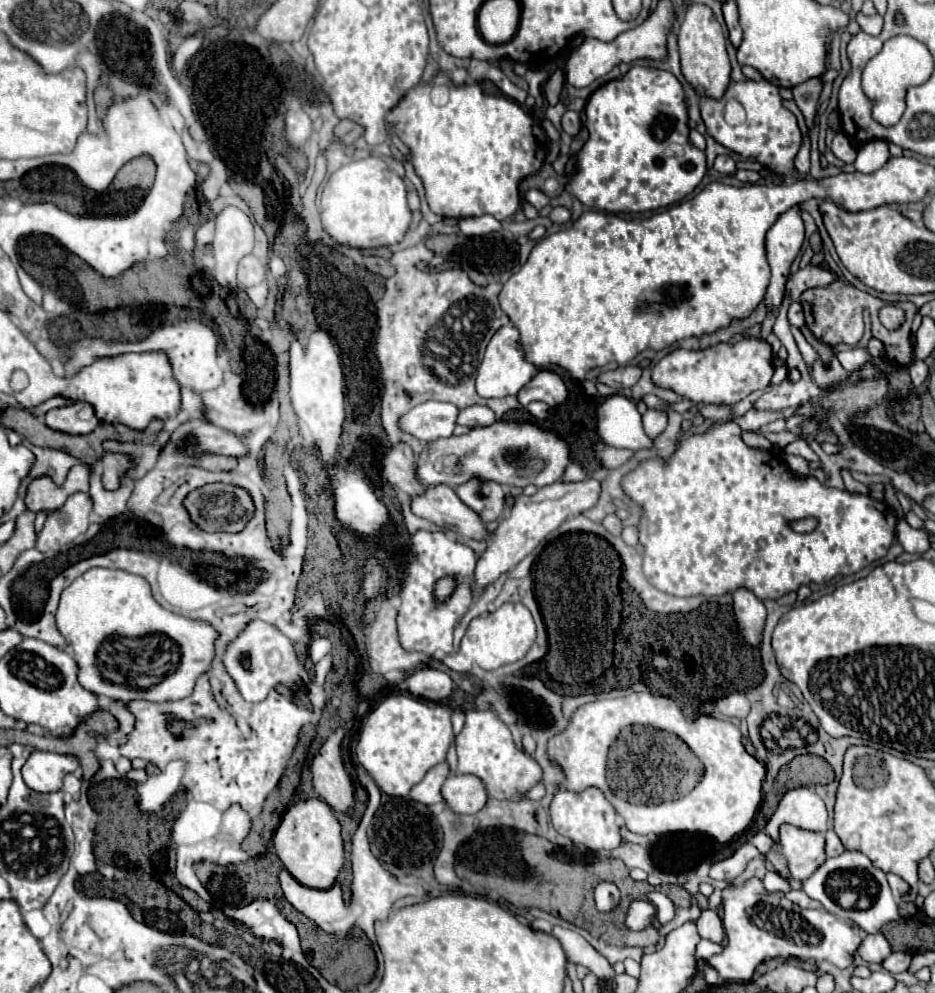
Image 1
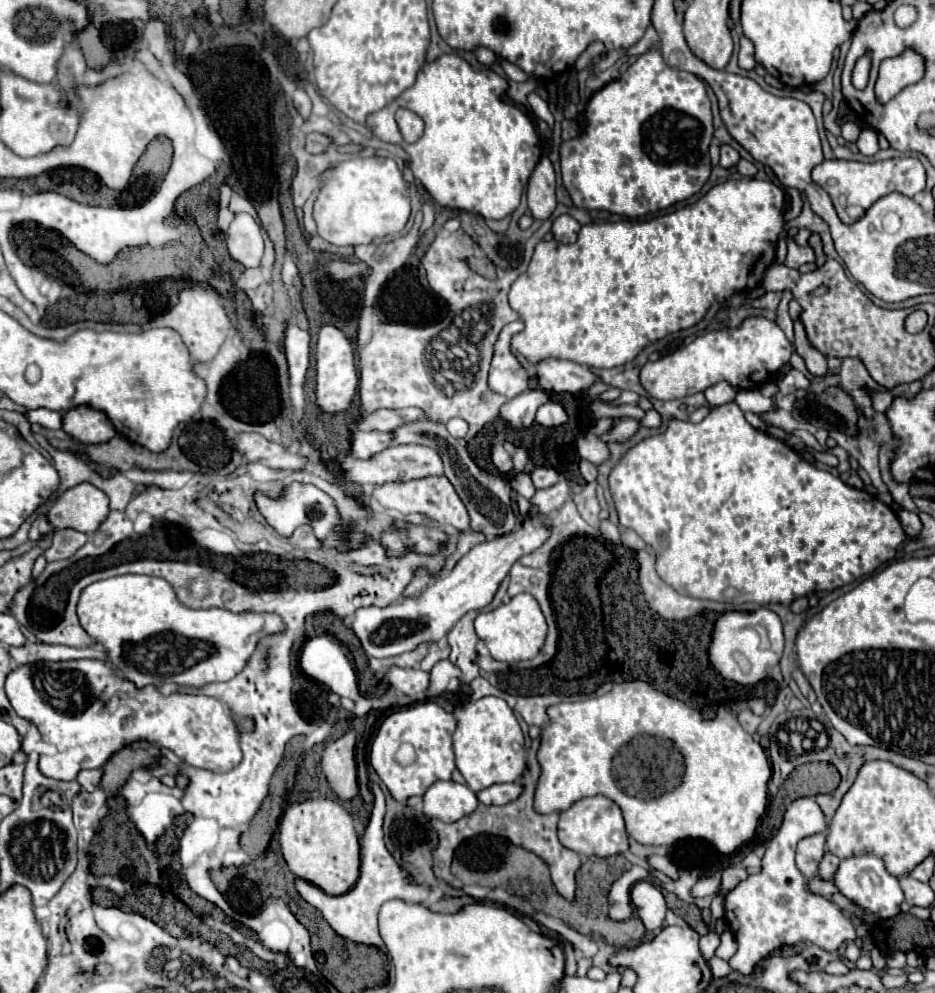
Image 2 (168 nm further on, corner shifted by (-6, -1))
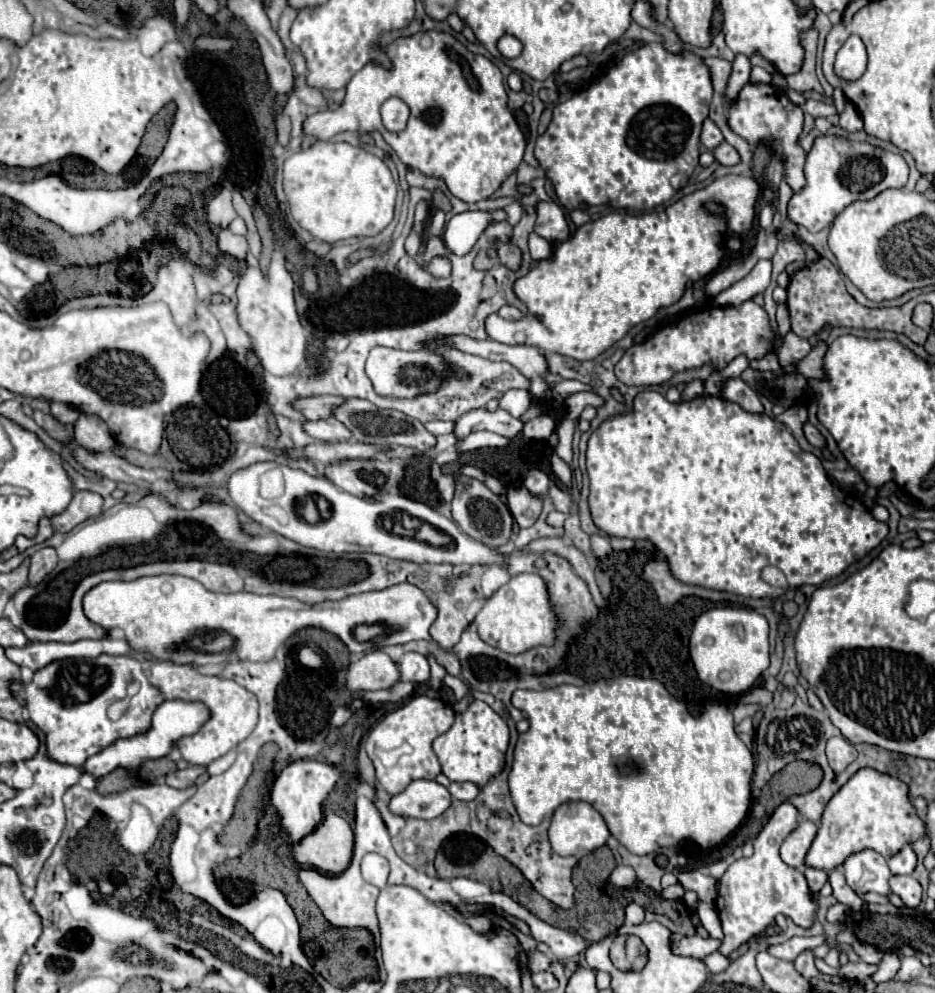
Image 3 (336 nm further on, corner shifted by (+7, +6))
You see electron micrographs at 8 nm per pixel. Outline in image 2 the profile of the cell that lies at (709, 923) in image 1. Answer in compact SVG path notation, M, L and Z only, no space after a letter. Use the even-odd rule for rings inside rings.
M709 932L707 936L701 938L699 944L701 944L701 952L703 952L703 956L709 960L709 958L715 956L715 950L717 950L717 946L719 946L719 936L717 936L715 932Z

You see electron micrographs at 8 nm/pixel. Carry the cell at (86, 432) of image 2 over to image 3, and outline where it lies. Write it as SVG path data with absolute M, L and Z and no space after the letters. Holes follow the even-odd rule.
M80 413L72 427L76 441L88 451L110 451L114 447L114 437L110 435L106 423L100 417Z

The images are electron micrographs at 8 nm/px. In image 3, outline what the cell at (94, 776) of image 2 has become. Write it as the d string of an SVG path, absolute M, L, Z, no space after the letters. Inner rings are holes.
M164 701L162 705L158 705L158 709L154 711L154 717L152 717L152 727L148 733L144 735L136 735L136 737L130 737L130 739L118 739L114 745L106 747L102 753L94 755L94 757L88 757L86 763L82 765L82 771L84 773L90 773L92 777L100 779L104 777L106 773L110 773L112 769L116 767L126 767L126 769L132 769L136 771L142 761L146 759L158 759L158 757L164 757L168 755L168 751L172 749L172 743L184 735L192 735L196 733L202 723L208 719L208 709L202 705L202 703L188 703L188 701Z

